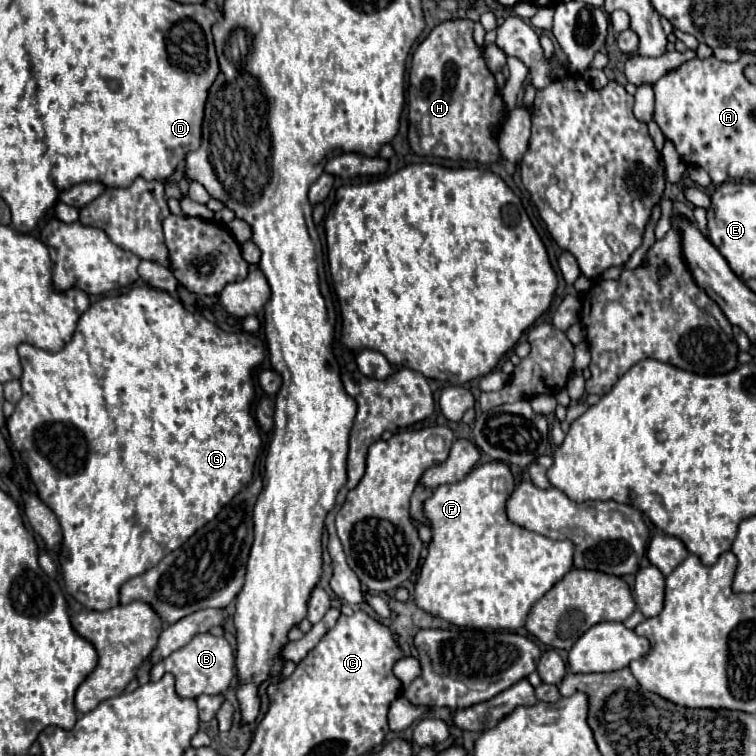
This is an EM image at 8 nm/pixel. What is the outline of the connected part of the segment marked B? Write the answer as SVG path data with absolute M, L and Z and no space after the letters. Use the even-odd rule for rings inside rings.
M197 634L187 646L175 650L163 660L165 670L175 676L175 692L179 698L197 698L199 694L221 694L229 688L235 676L235 656L225 638Z

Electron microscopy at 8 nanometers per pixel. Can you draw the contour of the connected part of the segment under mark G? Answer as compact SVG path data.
M141 286L129 290L127 294L105 296L99 302L95 302L79 318L77 330L71 342L63 350L51 354L31 344L21 344L19 358L23 366L23 376L21 376L23 398L17 402L15 412L7 422L7 428L15 448L21 452L29 468L33 482L37 484L39 498L51 508L51 512L57 516L61 524L63 540L59 552L59 566L65 580L65 590L89 610L115 608L119 604L119 588L129 578L147 572L169 552L183 546L183 542L187 542L191 534L195 534L199 528L211 522L219 514L219 510L223 510L223 506L227 506L231 498L251 482L255 460L261 448L259 428L253 416L253 398L255 398L253 376L255 370L259 368L259 362L263 362L265 358L265 346L253 334L245 334L243 342L243 332L225 332L213 322L209 322L203 314L185 310L185 306L179 300L171 298L167 292L155 290L151 286Z

